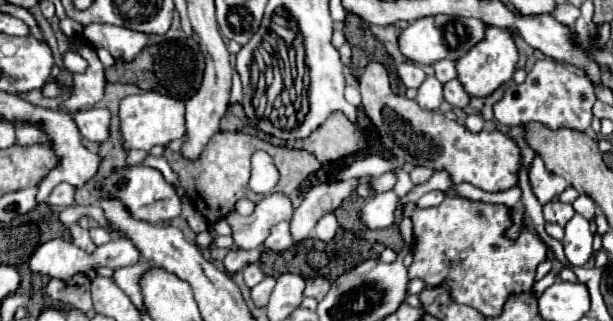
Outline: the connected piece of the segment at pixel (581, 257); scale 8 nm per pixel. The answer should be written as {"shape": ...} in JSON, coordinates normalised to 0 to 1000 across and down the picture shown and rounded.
{"shape":[[[938,670],[922,701],[922,745],[915,751],[922,801],[935,832],[951,832],[967,801],[967,726],[961,688],[948,670]]]}

